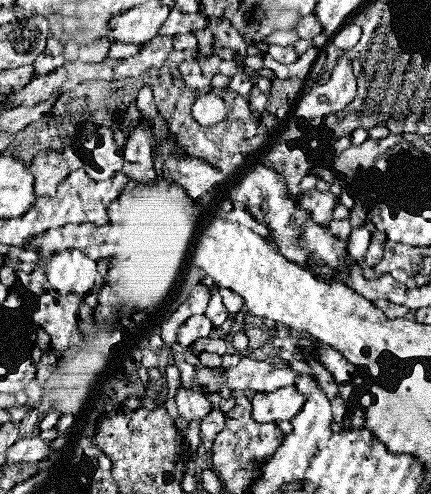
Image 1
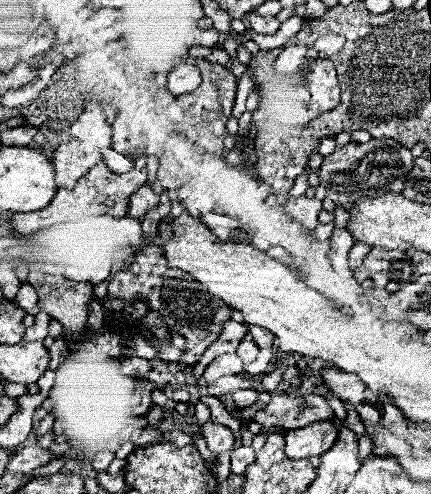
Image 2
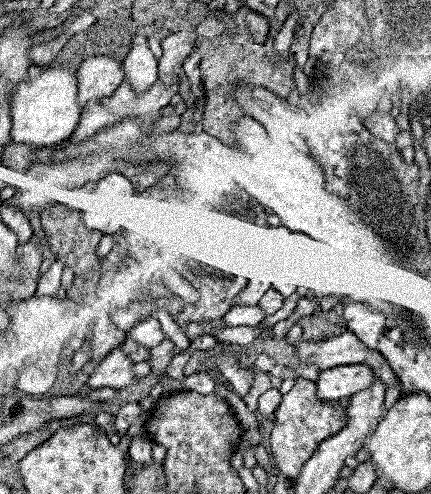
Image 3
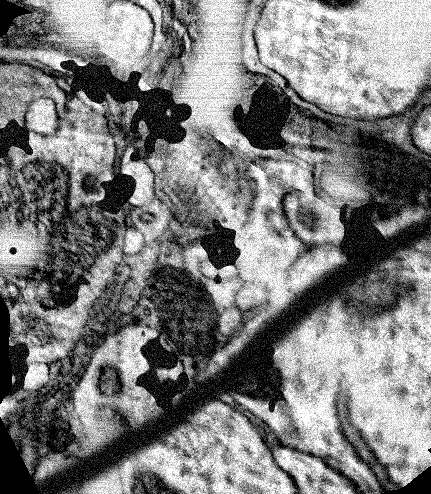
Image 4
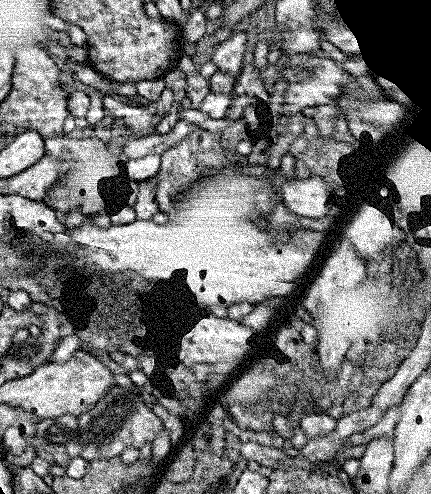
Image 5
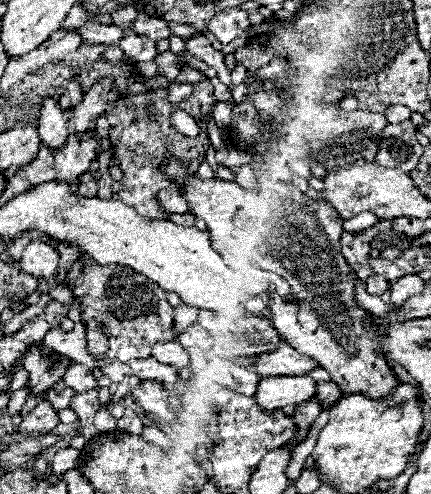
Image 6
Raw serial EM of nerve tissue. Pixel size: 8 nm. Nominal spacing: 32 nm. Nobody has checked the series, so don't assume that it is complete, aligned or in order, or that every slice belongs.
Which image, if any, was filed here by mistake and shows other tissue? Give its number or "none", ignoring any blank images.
4

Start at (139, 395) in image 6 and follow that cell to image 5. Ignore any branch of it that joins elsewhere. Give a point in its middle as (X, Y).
(140, 122)

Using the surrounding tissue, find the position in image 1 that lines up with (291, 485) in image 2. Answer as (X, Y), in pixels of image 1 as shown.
(260, 448)

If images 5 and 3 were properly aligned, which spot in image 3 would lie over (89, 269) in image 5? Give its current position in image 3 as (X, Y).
(383, 245)

